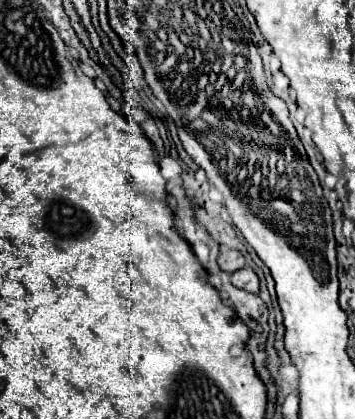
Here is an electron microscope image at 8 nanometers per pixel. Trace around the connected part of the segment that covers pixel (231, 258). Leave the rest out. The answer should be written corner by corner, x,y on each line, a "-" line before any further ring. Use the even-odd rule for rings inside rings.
223,249
221,255
219,255
219,267
221,267
221,271
231,275
237,269
245,267
245,257
239,251
235,251
235,249

